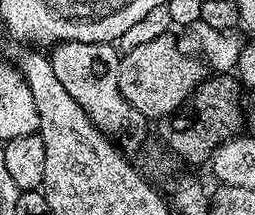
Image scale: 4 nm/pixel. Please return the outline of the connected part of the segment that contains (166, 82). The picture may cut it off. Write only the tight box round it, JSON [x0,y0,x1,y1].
[117,33,205,120]

